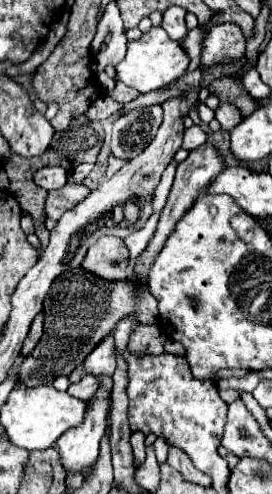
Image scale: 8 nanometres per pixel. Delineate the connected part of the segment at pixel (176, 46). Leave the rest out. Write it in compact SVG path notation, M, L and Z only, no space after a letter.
M153 27L139 41L131 41L127 45L127 55L117 65L117 77L119 81L137 89L139 93L149 93L173 85L187 73L187 67L189 67L189 55L181 47L181 43L169 39L169 35L161 27Z

